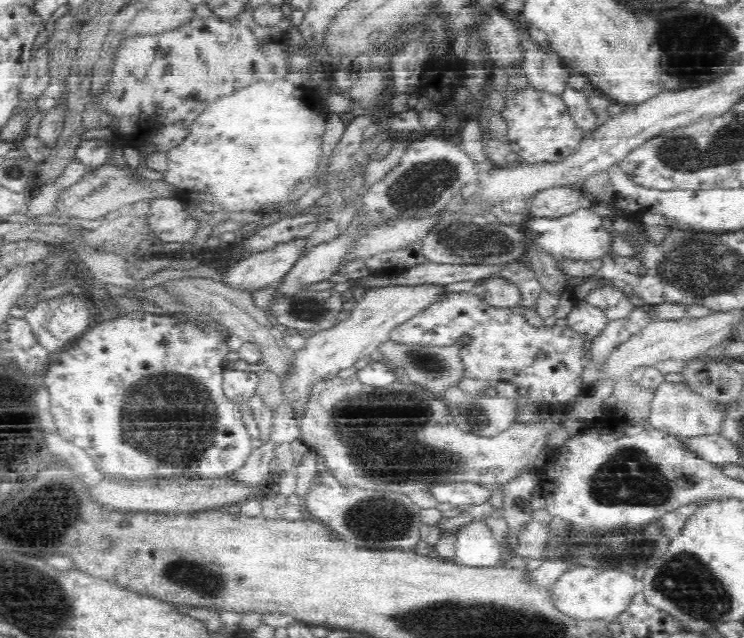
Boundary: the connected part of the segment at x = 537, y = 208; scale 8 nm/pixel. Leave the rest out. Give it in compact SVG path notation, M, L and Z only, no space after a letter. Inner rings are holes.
M557 187L538 192L528 201L531 217L556 219L584 208L588 196L575 187Z

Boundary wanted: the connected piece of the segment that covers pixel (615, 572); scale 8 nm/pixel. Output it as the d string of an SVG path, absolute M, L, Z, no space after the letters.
M577 565L566 572L553 585L556 607L577 619L593 620L607 618L609 622L622 616L634 602L634 596L641 590L640 579L619 568L585 567Z

